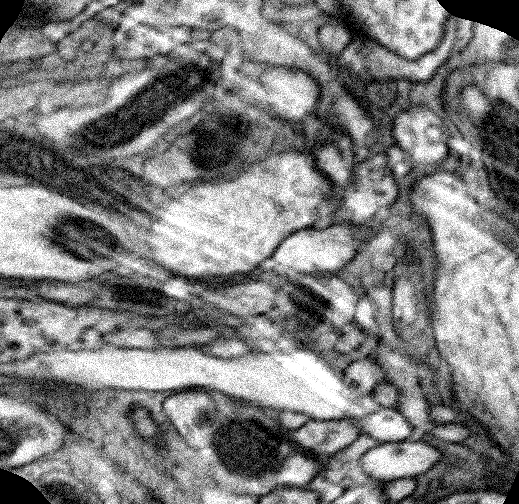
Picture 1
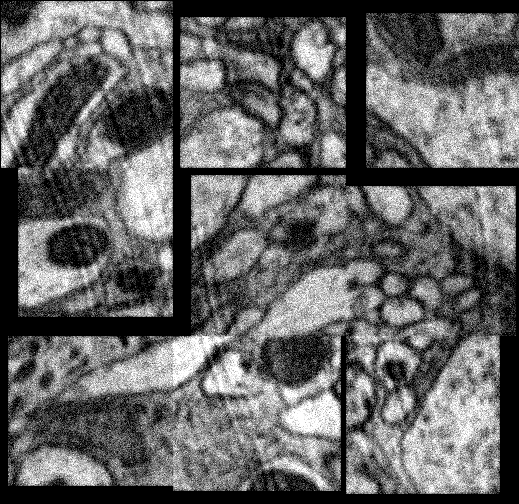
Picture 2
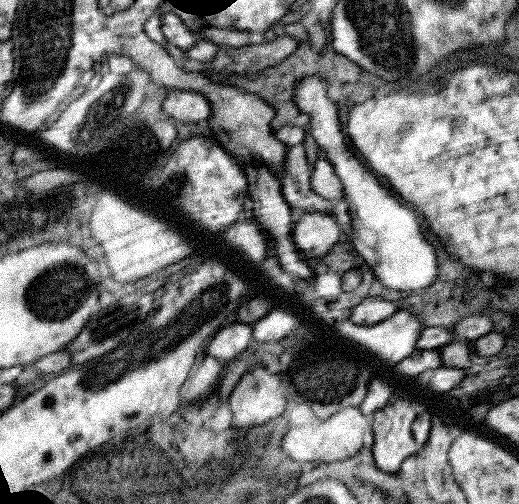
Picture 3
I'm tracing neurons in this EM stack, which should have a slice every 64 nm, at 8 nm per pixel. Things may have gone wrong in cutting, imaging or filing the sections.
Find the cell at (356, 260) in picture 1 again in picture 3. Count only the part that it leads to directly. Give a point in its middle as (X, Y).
(327, 184)

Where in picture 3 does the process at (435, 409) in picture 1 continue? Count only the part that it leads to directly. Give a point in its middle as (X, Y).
(474, 328)

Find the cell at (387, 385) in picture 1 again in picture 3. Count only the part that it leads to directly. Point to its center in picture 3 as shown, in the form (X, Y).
(432, 339)

